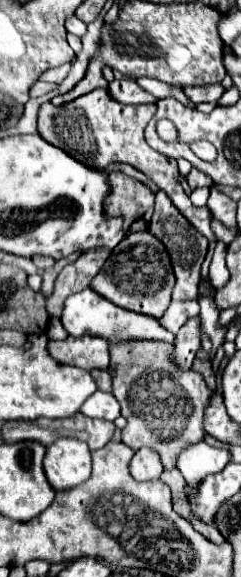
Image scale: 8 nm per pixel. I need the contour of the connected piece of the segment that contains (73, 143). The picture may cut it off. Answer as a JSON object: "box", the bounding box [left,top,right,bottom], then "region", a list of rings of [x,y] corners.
{"box":[36,89,216,241],"region":[[[96,89],[88,95],[82,95],[66,105],[52,105],[42,103],[38,111],[38,123],[36,129],[50,145],[60,147],[68,155],[74,155],[80,163],[86,163],[94,169],[106,169],[110,163],[128,163],[134,169],[146,173],[150,181],[158,185],[160,191],[166,191],[174,207],[208,239],[216,241],[212,229],[210,229],[210,209],[208,207],[194,207],[190,197],[184,193],[184,189],[178,183],[178,175],[174,169],[178,169],[176,159],[170,159],[154,149],[148,147],[144,139],[144,127],[150,117],[154,117],[156,105],[122,105],[114,101],[108,93],[108,89]]]}

